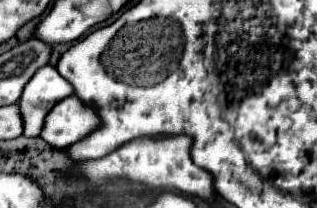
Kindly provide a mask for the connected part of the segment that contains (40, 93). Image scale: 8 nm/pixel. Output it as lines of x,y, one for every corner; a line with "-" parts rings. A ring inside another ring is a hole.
54,66
40,68
32,76
30,84
26,84
22,100
18,102
24,120
24,134
38,136
42,132
46,114
54,108
54,104
72,94
74,94
72,84
64,80

